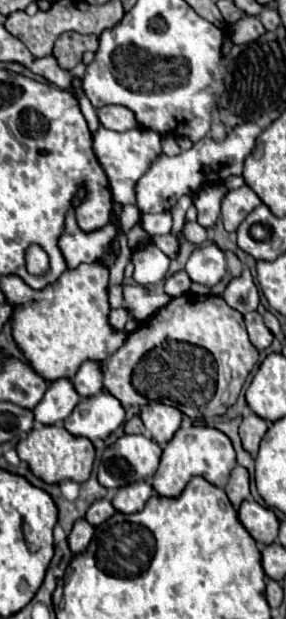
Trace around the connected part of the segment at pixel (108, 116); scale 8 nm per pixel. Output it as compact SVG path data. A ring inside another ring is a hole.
M122 105L100 107L98 117L100 117L100 123L112 131L130 131L130 129L140 127L140 123L136 121L136 115L128 107L122 107Z

